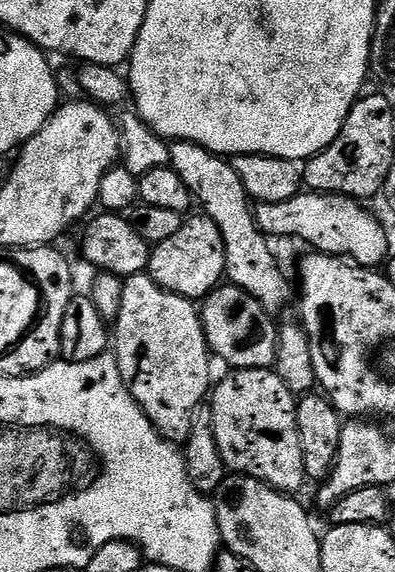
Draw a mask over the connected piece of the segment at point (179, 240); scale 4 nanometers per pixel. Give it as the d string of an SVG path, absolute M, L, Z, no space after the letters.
M195 214L184 218L181 229L177 229L174 237L168 237L151 247L147 271L152 281L169 293L192 301L203 301L224 282L227 274L225 241L221 237L221 229L208 215Z

